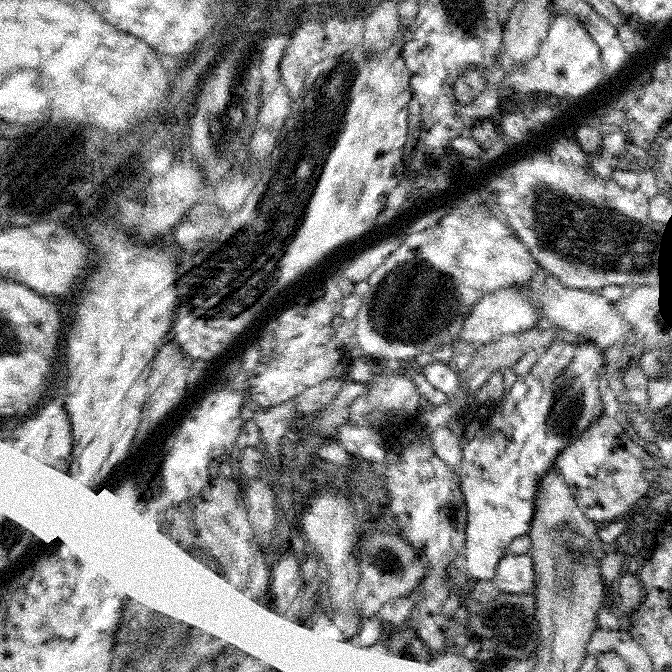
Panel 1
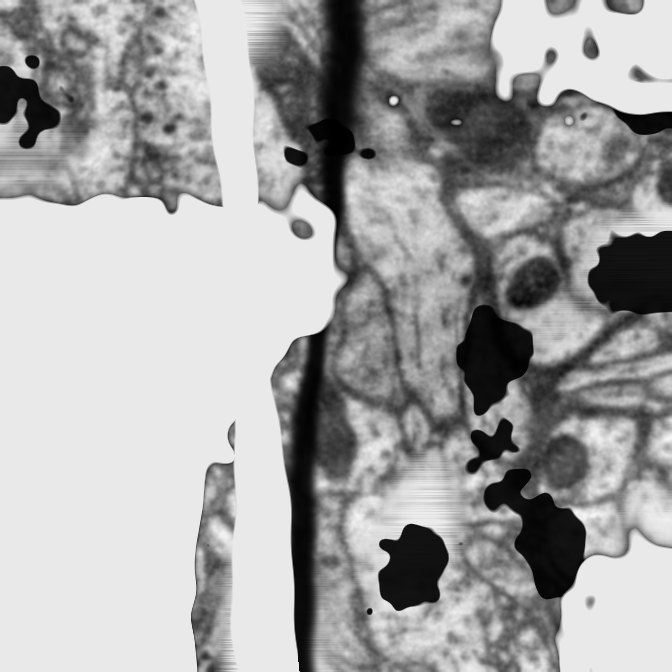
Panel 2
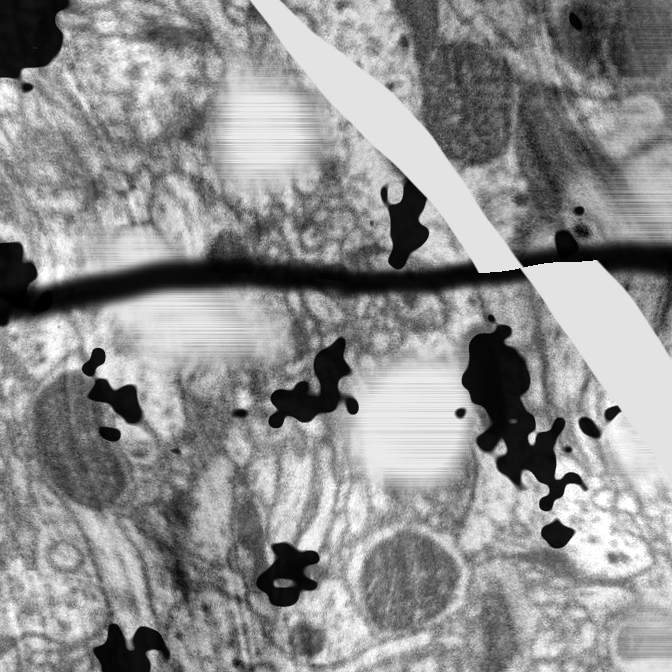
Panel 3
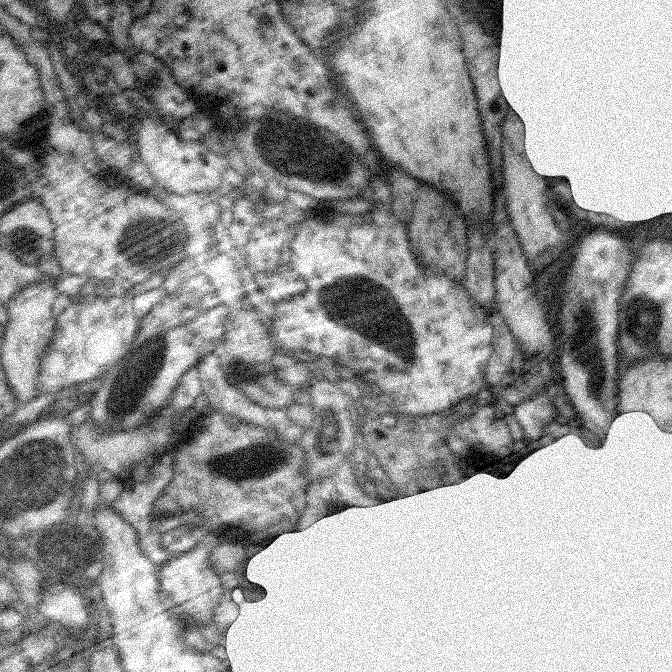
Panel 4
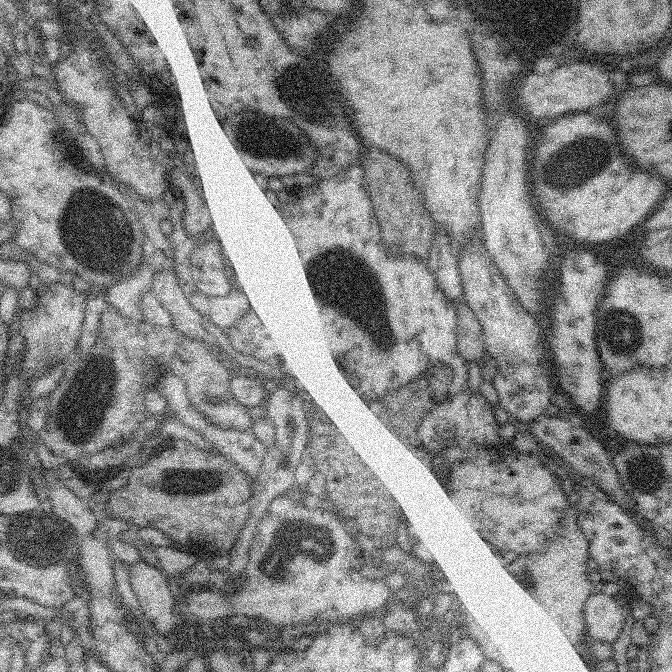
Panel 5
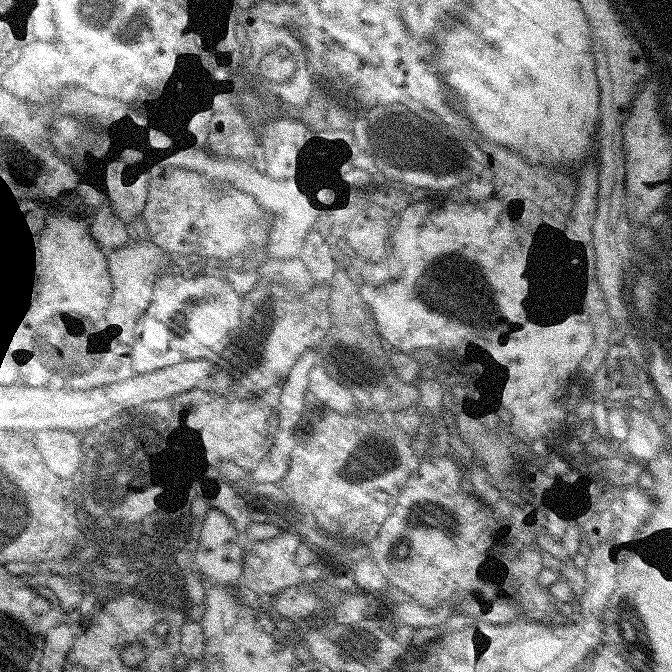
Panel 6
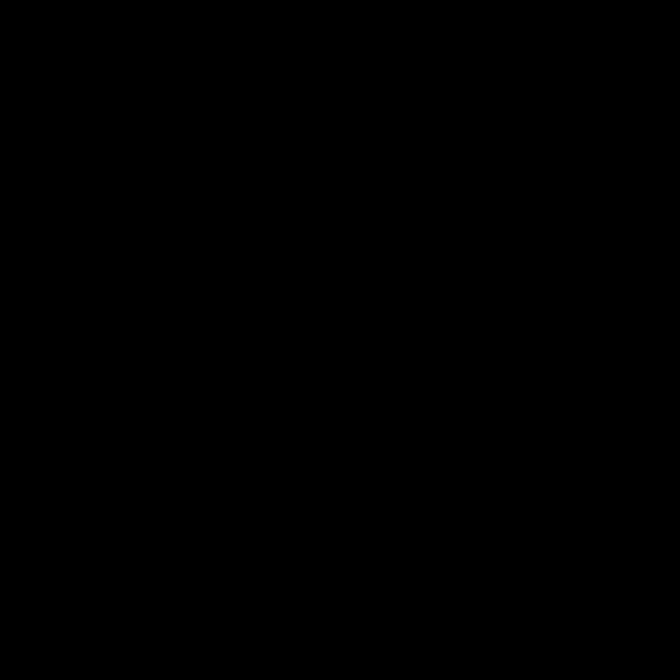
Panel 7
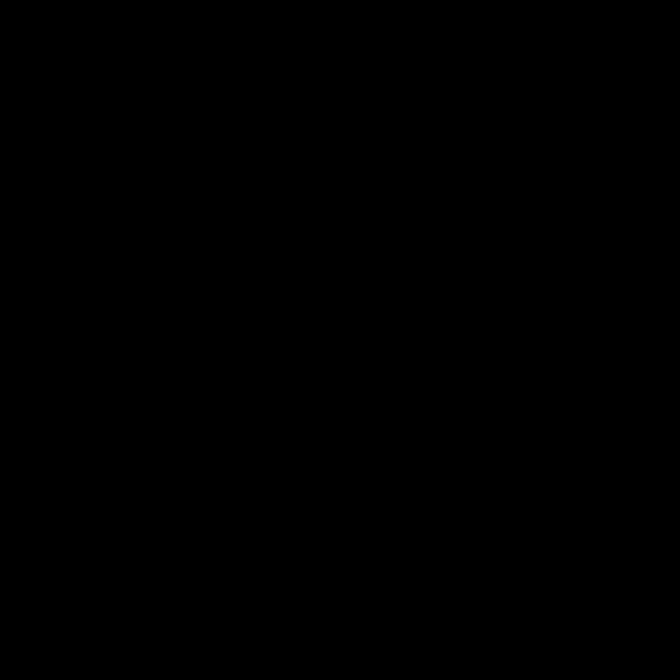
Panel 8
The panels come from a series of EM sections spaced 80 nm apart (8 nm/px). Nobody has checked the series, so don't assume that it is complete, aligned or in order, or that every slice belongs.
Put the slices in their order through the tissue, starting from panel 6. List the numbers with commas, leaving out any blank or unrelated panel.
6, 4, 5, 2, 1, 3

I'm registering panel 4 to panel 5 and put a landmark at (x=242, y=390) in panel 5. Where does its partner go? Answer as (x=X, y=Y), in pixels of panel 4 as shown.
(x=279, y=372)

